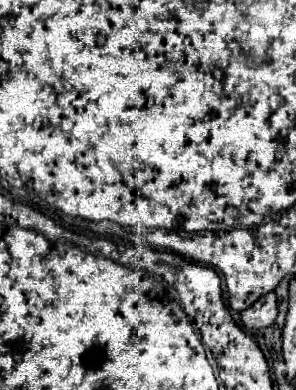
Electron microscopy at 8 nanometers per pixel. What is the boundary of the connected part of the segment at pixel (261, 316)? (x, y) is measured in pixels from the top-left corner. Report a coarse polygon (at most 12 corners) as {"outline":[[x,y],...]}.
{"outline":[[274,292],[240,312],[246,328],[266,328],[276,320]]}

